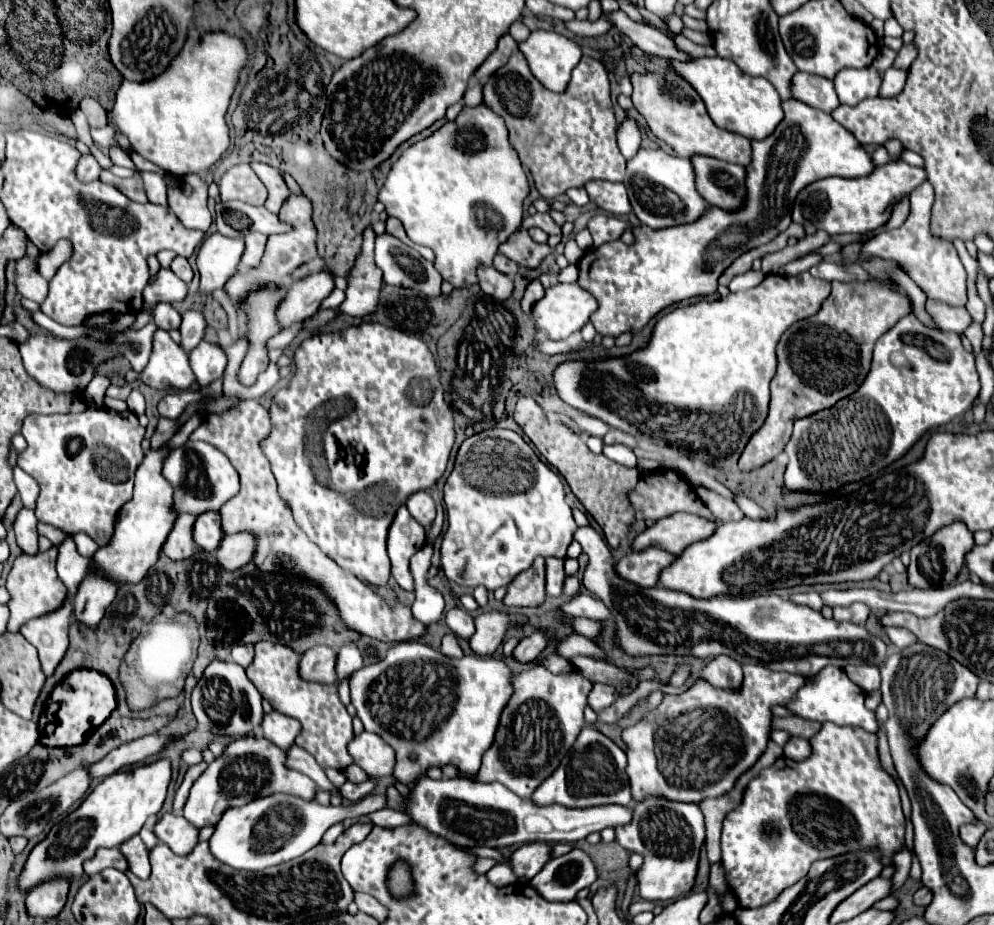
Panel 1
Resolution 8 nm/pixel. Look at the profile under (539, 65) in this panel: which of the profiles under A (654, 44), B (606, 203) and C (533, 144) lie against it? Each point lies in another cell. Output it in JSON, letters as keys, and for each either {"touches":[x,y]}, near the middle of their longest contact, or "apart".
{"A":"apart","B":"apart","C":{"touches":[542,83]}}

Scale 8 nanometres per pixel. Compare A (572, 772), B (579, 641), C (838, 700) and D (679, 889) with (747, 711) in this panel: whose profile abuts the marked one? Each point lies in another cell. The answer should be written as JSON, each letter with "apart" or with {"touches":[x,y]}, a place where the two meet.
{"A":{"touches":[627,775]},"B":"apart","C":{"touches":[797,692]},"D":{"touches":[666,798]}}

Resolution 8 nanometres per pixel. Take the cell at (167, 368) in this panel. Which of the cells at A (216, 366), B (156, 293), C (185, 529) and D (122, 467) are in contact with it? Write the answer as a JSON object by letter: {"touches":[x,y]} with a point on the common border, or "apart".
{"A":{"touches":[191,369]},"B":"apart","C":"apart","D":"apart"}

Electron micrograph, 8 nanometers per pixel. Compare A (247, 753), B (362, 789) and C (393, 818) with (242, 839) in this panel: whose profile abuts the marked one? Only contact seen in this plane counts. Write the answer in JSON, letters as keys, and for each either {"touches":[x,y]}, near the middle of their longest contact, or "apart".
{"A":{"touches":[263,796]},"B":{"touches":[362,797]},"C":{"touches":[375,811]}}

